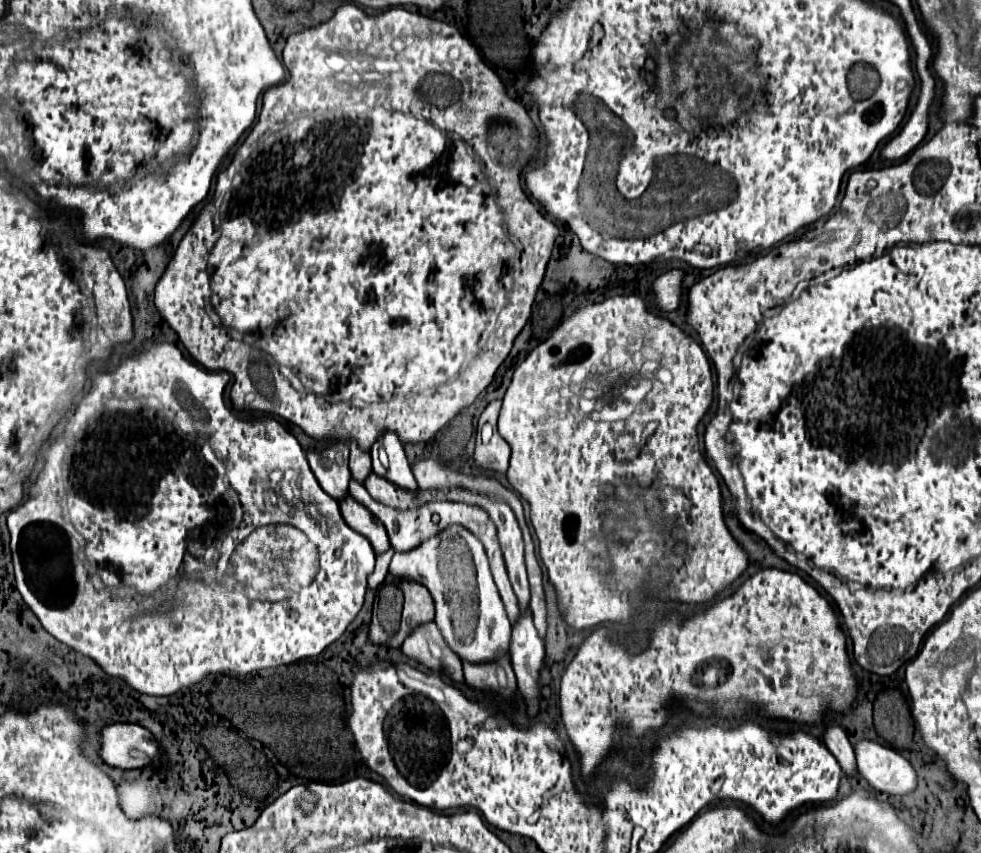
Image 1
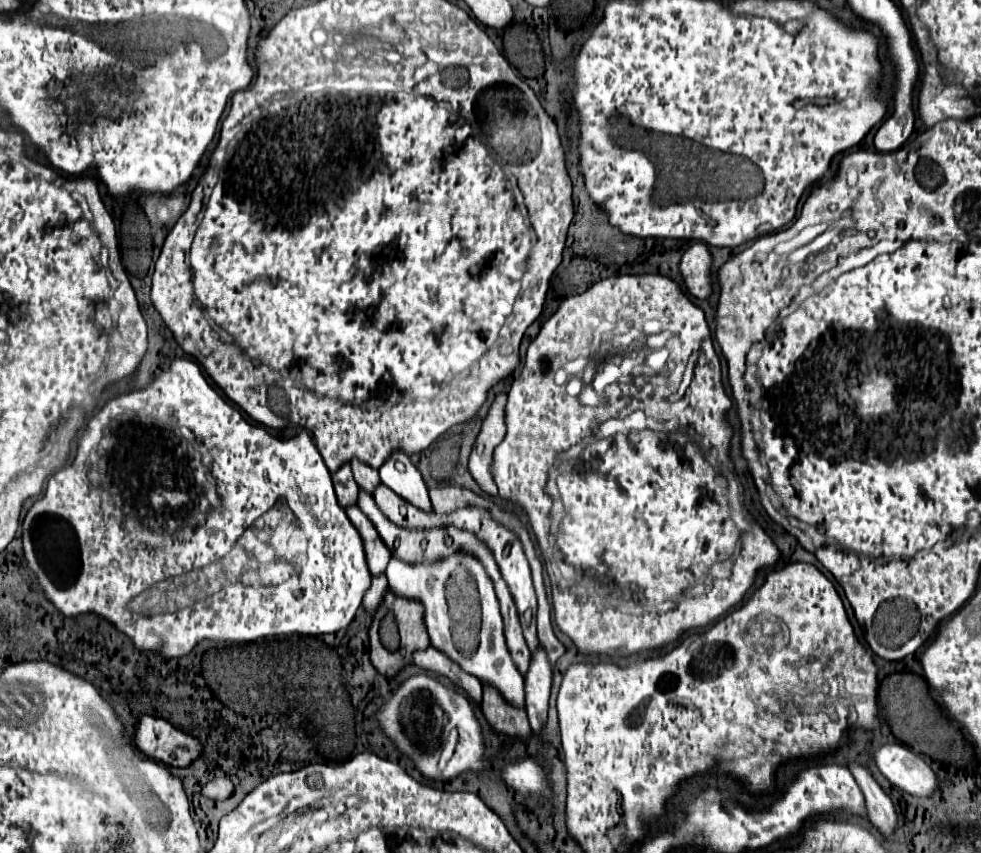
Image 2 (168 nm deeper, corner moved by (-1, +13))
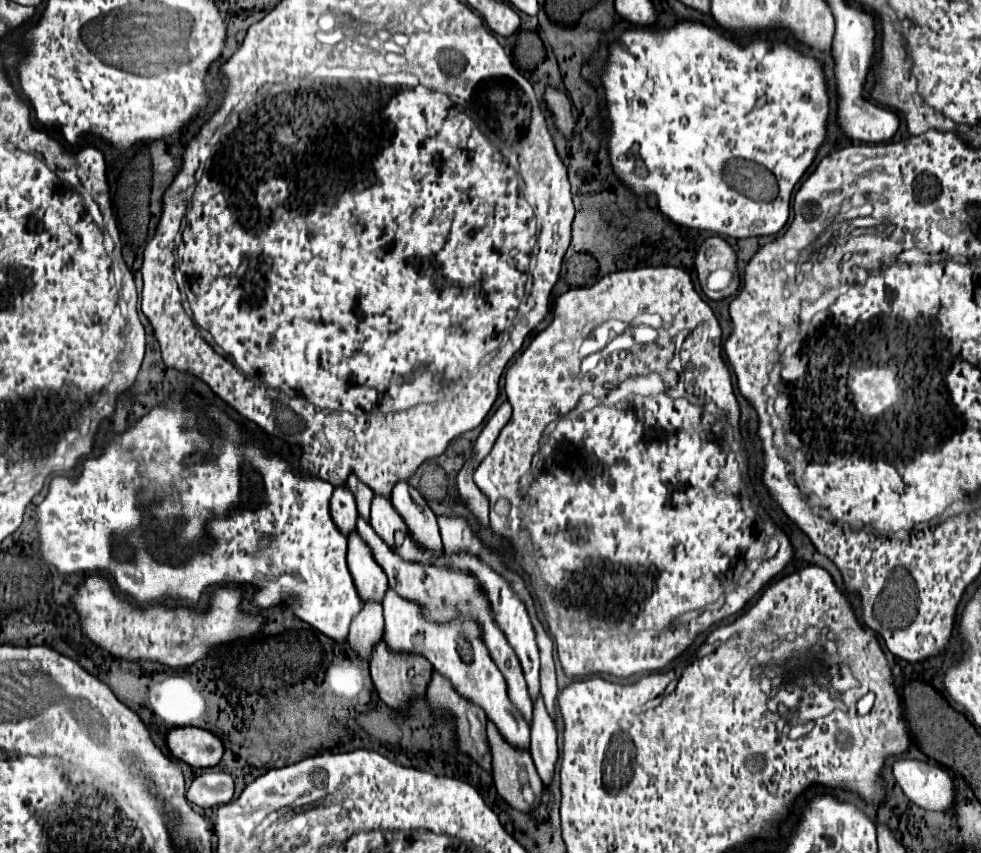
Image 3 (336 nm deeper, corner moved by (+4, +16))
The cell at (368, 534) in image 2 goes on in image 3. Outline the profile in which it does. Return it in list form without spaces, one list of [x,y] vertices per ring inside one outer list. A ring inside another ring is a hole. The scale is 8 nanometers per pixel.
[[[350,532],[348,536],[348,568],[354,576],[356,590],[360,598],[382,602],[382,596],[388,588],[386,574],[374,560],[374,554],[370,552],[368,544],[358,536],[358,532]]]

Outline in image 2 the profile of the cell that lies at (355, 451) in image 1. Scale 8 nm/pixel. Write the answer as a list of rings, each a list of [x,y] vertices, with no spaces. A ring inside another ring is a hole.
[[[353,459],[353,463],[351,463],[351,469],[353,469],[353,477],[355,477],[357,485],[359,485],[363,491],[367,491],[369,495],[373,495],[375,487],[381,483],[381,479],[379,479],[379,473],[377,473],[375,469],[371,469],[371,467],[363,465],[363,463],[359,463],[357,459]]]

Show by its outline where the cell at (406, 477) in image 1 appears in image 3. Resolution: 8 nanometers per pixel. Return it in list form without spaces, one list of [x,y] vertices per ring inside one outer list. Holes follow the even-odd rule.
[[[398,482],[394,484],[392,504],[398,510],[398,514],[404,518],[404,522],[408,524],[408,532],[414,536],[414,540],[422,544],[426,550],[440,554],[442,540],[438,532],[436,514],[430,510],[424,496],[408,482]]]

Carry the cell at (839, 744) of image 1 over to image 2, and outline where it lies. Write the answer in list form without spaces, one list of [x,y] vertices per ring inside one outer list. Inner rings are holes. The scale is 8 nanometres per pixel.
[[[851,763],[849,769],[855,775],[855,781],[859,783],[861,791],[865,795],[871,825],[875,829],[879,829],[879,833],[883,837],[891,837],[897,827],[897,813],[895,813],[895,807],[893,807],[889,795],[885,795],[885,791],[879,787],[879,783],[873,779],[873,775],[867,767]]]

